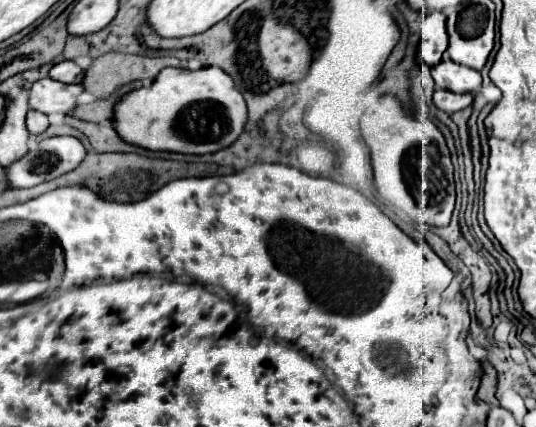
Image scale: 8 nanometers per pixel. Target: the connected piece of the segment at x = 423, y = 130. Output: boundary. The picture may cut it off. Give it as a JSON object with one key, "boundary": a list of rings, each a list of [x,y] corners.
{"boundary":[[[384,95],[378,101],[388,101],[388,109],[384,111],[384,115],[376,117],[372,107],[368,107],[360,121],[364,141],[370,149],[378,193],[398,213],[422,225],[446,227],[450,223],[456,193],[452,177],[454,167],[450,163],[450,151],[446,147],[446,141],[442,139],[442,133],[426,115],[420,119],[404,115],[400,103],[392,95]]]}

